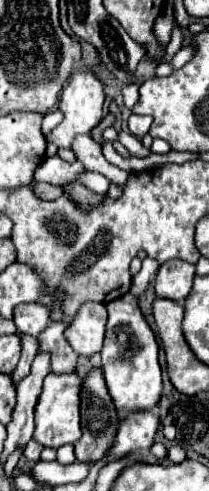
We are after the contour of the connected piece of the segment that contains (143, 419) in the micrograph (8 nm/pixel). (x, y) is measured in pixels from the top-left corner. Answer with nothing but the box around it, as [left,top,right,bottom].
[106,411,160,461]

